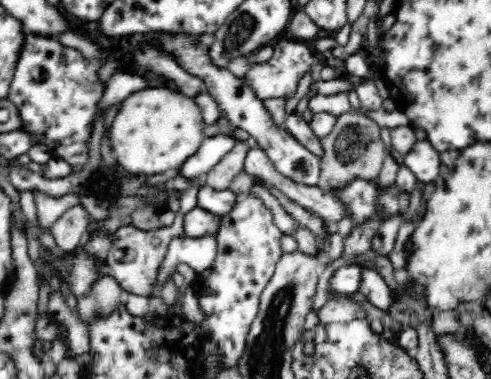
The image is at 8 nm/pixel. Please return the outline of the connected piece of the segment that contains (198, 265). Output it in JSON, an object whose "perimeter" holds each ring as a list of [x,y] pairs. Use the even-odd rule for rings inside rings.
{"perimeter":[[[205,233],[201,237],[174,237],[160,265],[155,292],[149,296],[161,296],[161,287],[167,281],[167,277],[176,271],[178,263],[187,263],[195,273],[200,274],[209,265],[213,265],[217,255],[216,233]]]}

